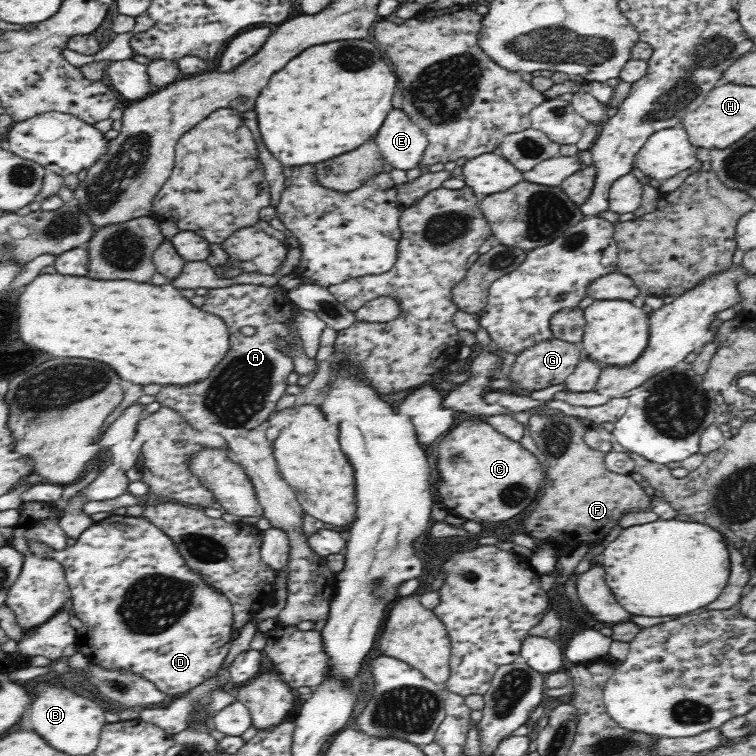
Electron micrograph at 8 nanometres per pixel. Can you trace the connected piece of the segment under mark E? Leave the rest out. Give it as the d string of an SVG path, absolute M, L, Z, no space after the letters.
M392 107L376 134L376 144L386 163L408 171L420 167L428 139L404 109Z

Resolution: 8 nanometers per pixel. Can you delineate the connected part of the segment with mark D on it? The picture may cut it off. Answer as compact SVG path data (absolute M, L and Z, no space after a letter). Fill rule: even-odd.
M113 515L106 520L95 522L84 530L76 539L76 544L67 547L64 551L58 551L52 554L52 558L62 563L66 580L69 584L71 592L72 606L74 607L74 615L82 621L82 627L76 630L75 644L78 651L88 657L89 661L96 661L100 665L108 668L128 669L140 676L144 676L145 680L152 681L158 687L158 691L166 693L168 696L180 694L182 696L192 688L202 684L206 680L214 677L219 668L223 666L225 658L231 650L231 636L234 624L233 606L230 599L215 588L208 586L199 574L192 570L186 561L177 551L176 545L169 536L166 536L159 528L144 518L129 518L127 515Z

